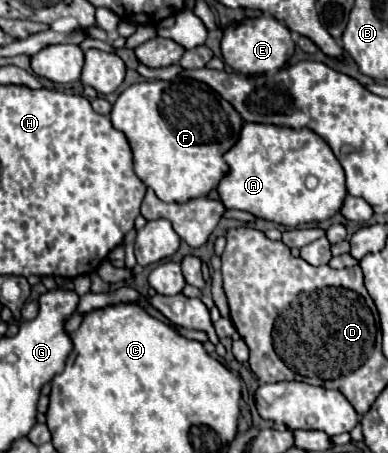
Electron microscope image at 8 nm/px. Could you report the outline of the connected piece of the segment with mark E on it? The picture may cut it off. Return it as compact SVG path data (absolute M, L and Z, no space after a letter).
M273 16L247 18L239 24L233 24L223 32L223 40L221 40L221 52L223 52L225 64L249 76L277 72L293 56L293 50L295 50L295 44L291 40L289 28L279 20L275 20Z

